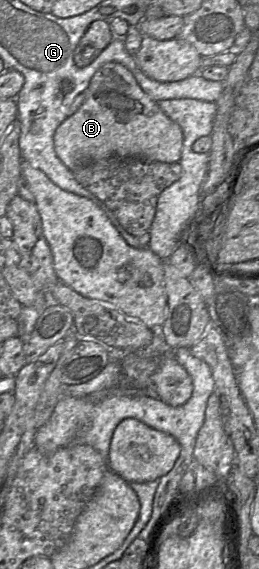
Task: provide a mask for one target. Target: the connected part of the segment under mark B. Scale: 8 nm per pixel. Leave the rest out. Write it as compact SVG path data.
M104 64L85 90L82 106L56 129L54 147L58 158L71 171L112 157L148 162L179 162L183 145L181 127L149 98L133 74L122 64Z

